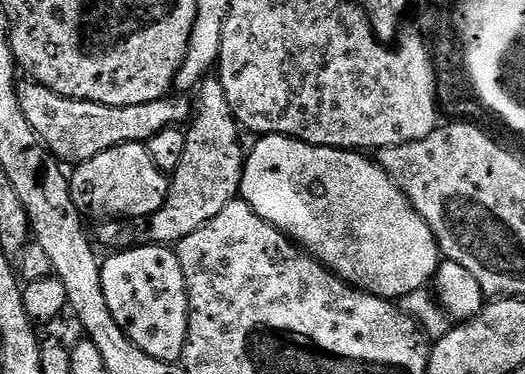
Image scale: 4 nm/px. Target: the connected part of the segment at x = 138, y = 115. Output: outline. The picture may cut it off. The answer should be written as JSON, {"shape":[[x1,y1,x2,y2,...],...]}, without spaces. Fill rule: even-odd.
{"shape":[[31,79,21,80,17,84,16,94,18,103,22,103,26,123,34,127,36,134,44,140,45,147,61,163,89,161,94,159,94,155,102,155,102,151,110,151,126,143,143,145,154,139,158,131,183,126,194,113,193,102,189,98,187,101,184,95,169,95,150,103,138,103,134,107,110,107,63,97]]}

